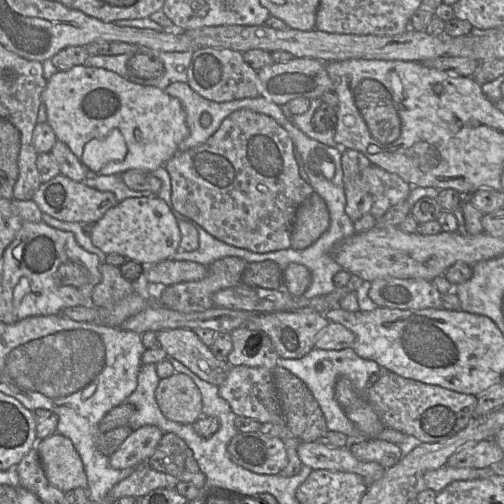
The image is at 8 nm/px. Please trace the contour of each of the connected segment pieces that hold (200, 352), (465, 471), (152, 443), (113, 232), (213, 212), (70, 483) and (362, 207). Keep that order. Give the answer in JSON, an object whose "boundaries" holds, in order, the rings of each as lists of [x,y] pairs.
{"boundaries":[[[[175,328],[156,333],[167,355],[210,384],[219,387],[224,382],[231,366],[226,359],[217,358],[193,330]]],[[[446,464],[438,469],[426,471],[422,479],[426,488],[438,493],[453,481],[483,479],[493,474],[495,472],[489,467],[454,468]]],[[[142,426],[127,437],[110,456],[114,469],[136,468],[145,465],[154,453],[164,433],[156,426]]],[[[150,195],[118,202],[93,224],[90,238],[106,255],[116,253],[140,264],[155,264],[171,259],[180,249],[181,233],[167,203],[156,195]]],[[[249,109],[236,110],[204,144],[177,152],[163,165],[171,178],[173,207],[215,238],[235,247],[256,253],[287,249],[291,247],[296,212],[314,192],[299,174],[294,148],[289,133],[272,117]]],[[[56,432],[38,440],[36,449],[45,475],[53,486],[63,493],[76,488],[87,489],[83,462],[71,439]]],[[[346,149],[341,153],[346,197],[345,212],[352,222],[371,211],[373,198],[363,176],[363,171],[371,165],[371,162],[359,151]]]]}

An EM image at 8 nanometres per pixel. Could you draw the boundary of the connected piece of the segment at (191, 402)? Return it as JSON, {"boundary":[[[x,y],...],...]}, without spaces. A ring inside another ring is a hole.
{"boundary":[[[175,372],[160,379],[155,398],[163,415],[171,421],[193,425],[202,417],[200,390],[185,374]]]}

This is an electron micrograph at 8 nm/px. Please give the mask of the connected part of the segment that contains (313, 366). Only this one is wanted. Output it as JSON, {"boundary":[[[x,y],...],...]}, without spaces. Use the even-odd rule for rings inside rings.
{"boundary":[[[313,348],[309,353],[299,359],[279,358],[277,366],[288,370],[305,383],[319,404],[325,417],[327,430],[341,432],[347,435],[350,439],[350,445],[370,438],[361,433],[357,426],[345,415],[335,399],[335,383],[338,377],[346,376],[352,381],[356,391],[365,397],[369,377],[381,371],[381,367],[375,361],[361,358],[352,348],[342,350]]]}

